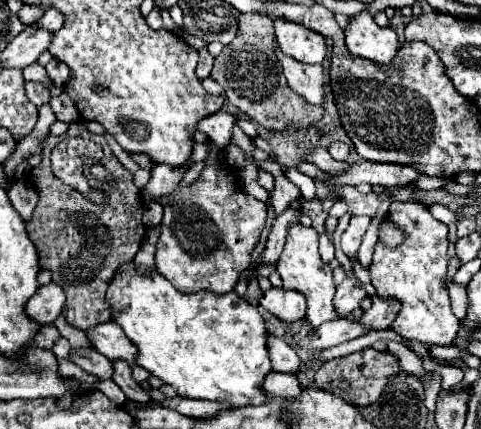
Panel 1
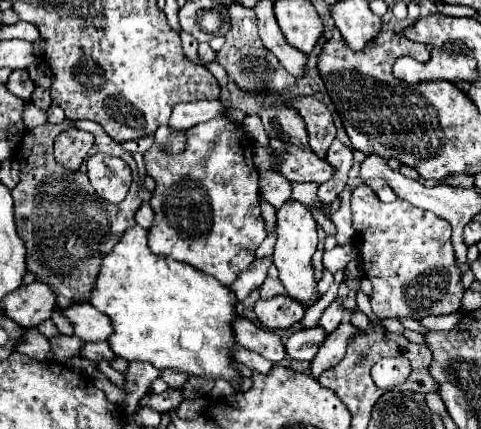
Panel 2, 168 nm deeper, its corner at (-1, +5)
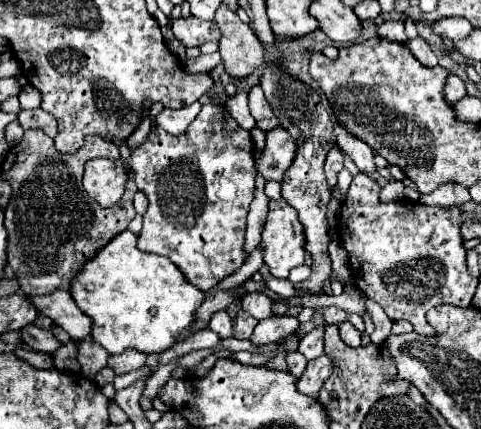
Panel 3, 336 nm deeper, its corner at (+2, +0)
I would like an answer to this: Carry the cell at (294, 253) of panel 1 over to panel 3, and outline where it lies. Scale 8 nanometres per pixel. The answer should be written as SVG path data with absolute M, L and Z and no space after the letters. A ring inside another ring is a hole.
M284 199L268 203L268 217L266 217L266 223L262 229L260 247L264 251L264 263L268 265L268 269L274 277L288 277L292 267L298 267L304 263L304 257L306 257L304 227L298 221L296 209L292 209L288 203L284 203Z

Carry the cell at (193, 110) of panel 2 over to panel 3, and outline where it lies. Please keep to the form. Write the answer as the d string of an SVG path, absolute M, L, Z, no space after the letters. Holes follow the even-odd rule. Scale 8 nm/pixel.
M192 105L192 107L182 107L182 109L164 109L162 113L156 115L156 125L162 127L164 131L172 133L172 135L180 135L186 131L186 127L196 119L196 115L200 113L200 105Z

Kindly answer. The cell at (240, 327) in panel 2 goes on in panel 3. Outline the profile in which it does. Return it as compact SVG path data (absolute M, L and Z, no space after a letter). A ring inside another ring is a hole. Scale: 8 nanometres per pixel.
M216 311L216 315L212 315L208 327L212 331L216 331L222 339L232 337L232 319L230 319L230 315L226 311Z

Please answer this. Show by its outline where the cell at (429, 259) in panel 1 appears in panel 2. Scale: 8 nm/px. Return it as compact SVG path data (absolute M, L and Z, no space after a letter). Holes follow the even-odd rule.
M361 184L351 194L351 210L353 210L353 226L359 234L361 246L361 266L365 276L373 284L371 306L379 318L413 318L421 320L425 316L443 316L453 314L461 308L463 288L459 284L461 274L455 266L455 252L451 246L451 224L427 210L419 210L417 206L395 200L391 204L383 204L367 184Z

